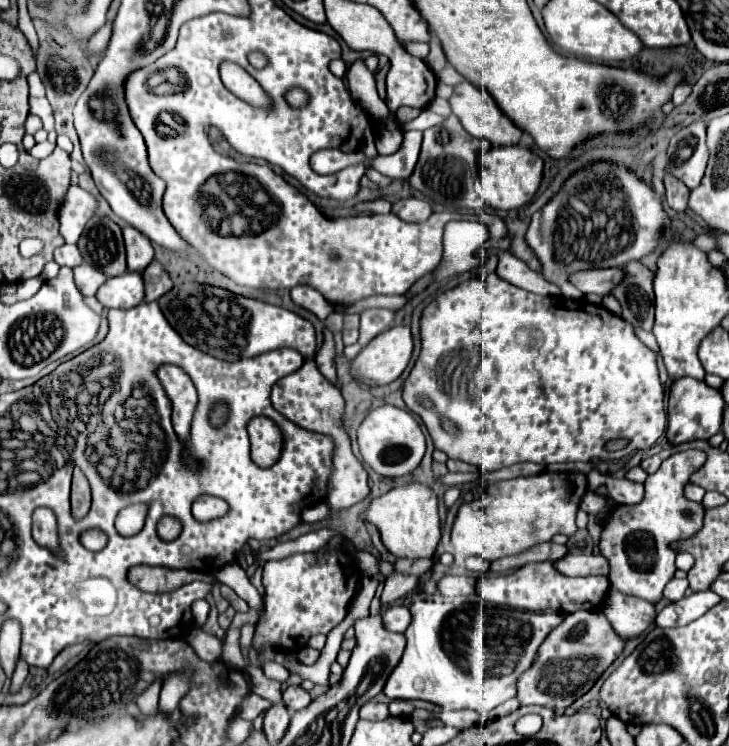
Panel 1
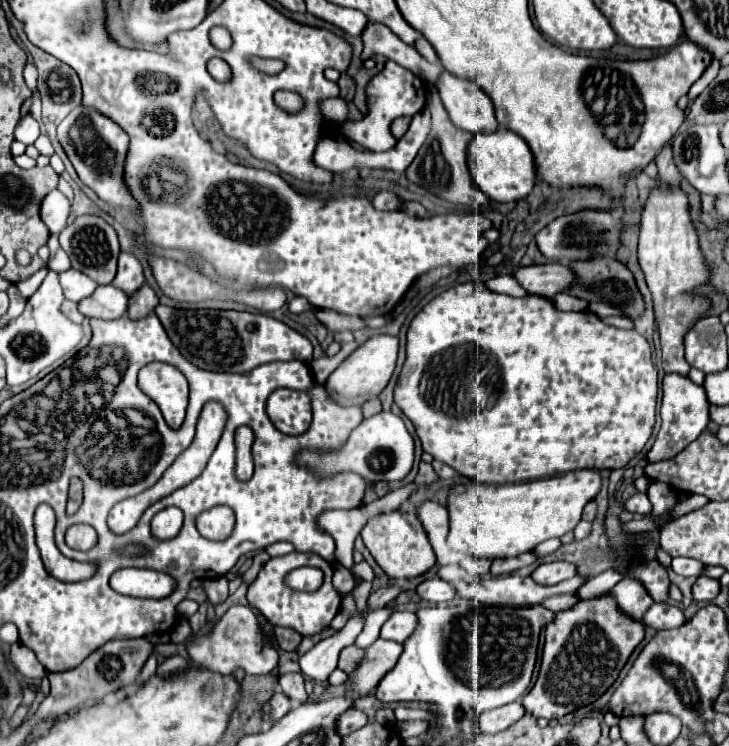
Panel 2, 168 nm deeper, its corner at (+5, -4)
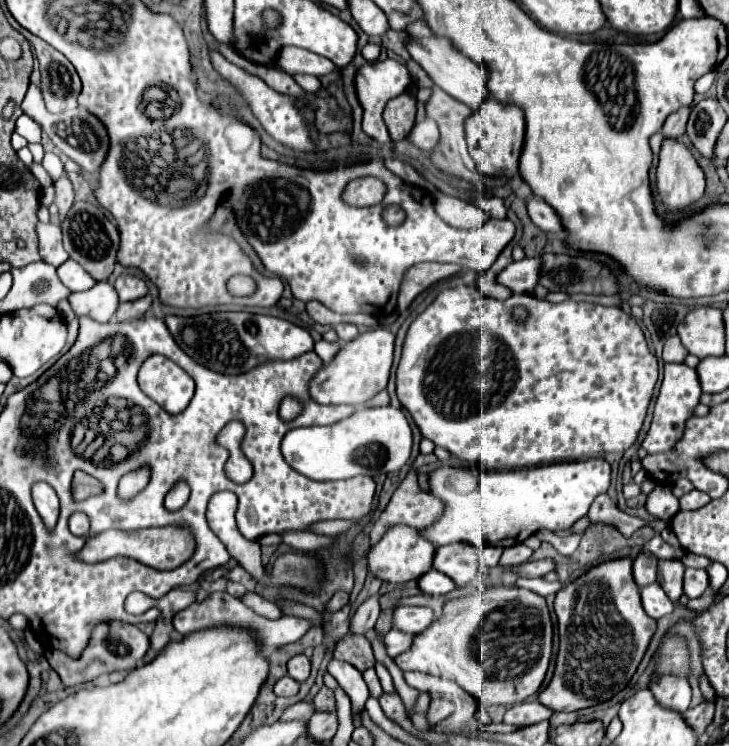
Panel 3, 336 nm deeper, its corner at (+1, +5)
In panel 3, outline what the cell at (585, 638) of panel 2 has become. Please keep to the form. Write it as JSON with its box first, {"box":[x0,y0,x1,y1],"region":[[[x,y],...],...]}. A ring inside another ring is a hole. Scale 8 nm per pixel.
{"box":[539,557,657,711],"region":[[[621,557],[591,567],[587,573],[567,583],[555,597],[555,613],[559,619],[559,655],[551,683],[539,693],[539,701],[553,711],[579,711],[599,705],[615,697],[635,675],[649,641],[657,629],[655,619],[647,617],[639,601],[639,589],[631,573],[633,559]]]}

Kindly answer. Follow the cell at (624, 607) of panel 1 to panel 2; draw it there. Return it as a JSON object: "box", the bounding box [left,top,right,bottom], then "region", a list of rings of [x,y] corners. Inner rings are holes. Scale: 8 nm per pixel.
{"box":[609,578,653,622],"region":[[[623,578],[619,584],[611,588],[609,596],[615,600],[617,608],[623,614],[627,614],[631,620],[637,620],[637,622],[643,620],[643,614],[653,604],[647,590],[635,578]]]}

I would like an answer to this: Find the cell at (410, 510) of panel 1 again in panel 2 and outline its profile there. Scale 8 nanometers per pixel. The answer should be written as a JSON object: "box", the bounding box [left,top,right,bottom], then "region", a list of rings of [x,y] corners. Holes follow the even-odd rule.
{"box":[361,510,437,580],"region":[[[393,510],[393,512],[371,516],[361,530],[361,538],[363,538],[365,546],[369,548],[369,552],[373,554],[375,562],[387,572],[389,578],[395,578],[395,580],[419,576],[419,574],[427,572],[437,560],[435,552],[431,548],[429,536],[415,512]]]}

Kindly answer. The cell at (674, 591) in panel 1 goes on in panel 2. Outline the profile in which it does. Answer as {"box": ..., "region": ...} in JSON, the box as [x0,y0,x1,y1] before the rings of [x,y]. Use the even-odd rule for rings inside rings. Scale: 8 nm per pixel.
{"box":[671,557,704,577],"region":[[[675,557],[672,559],[671,568],[675,574],[681,574],[681,576],[700,577],[702,575],[704,564],[691,558]]]}

